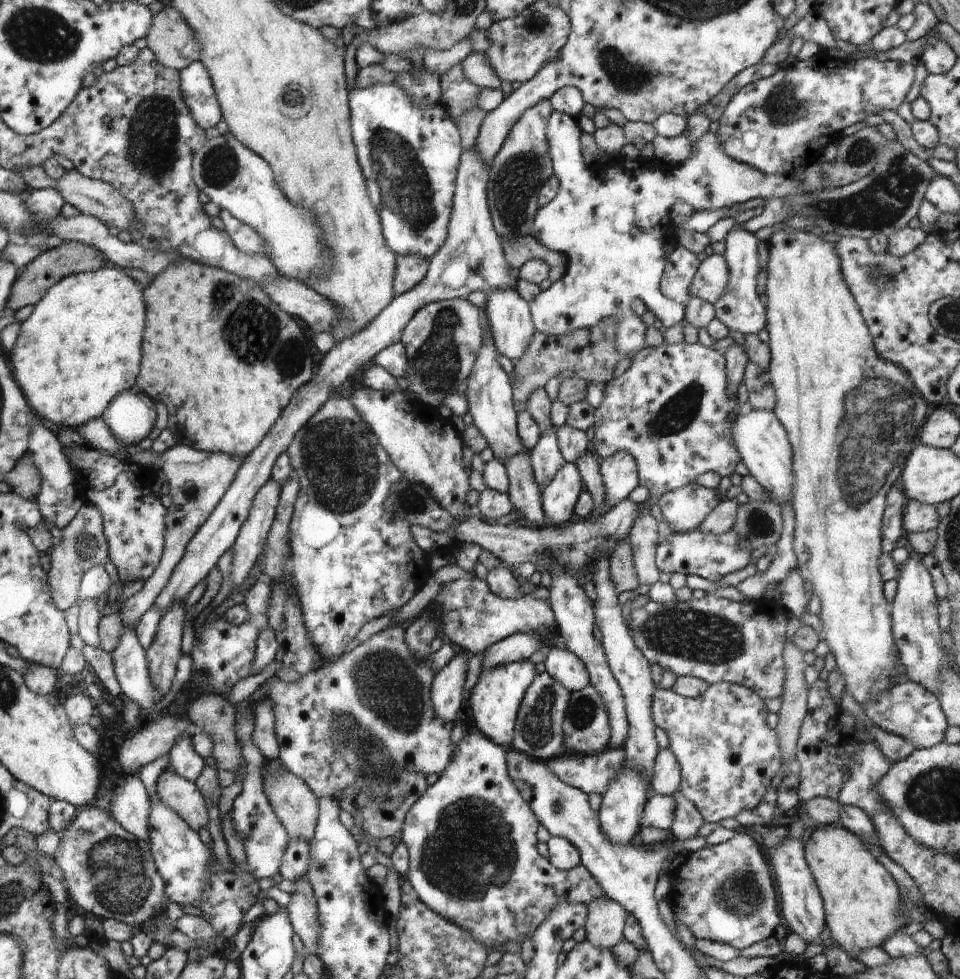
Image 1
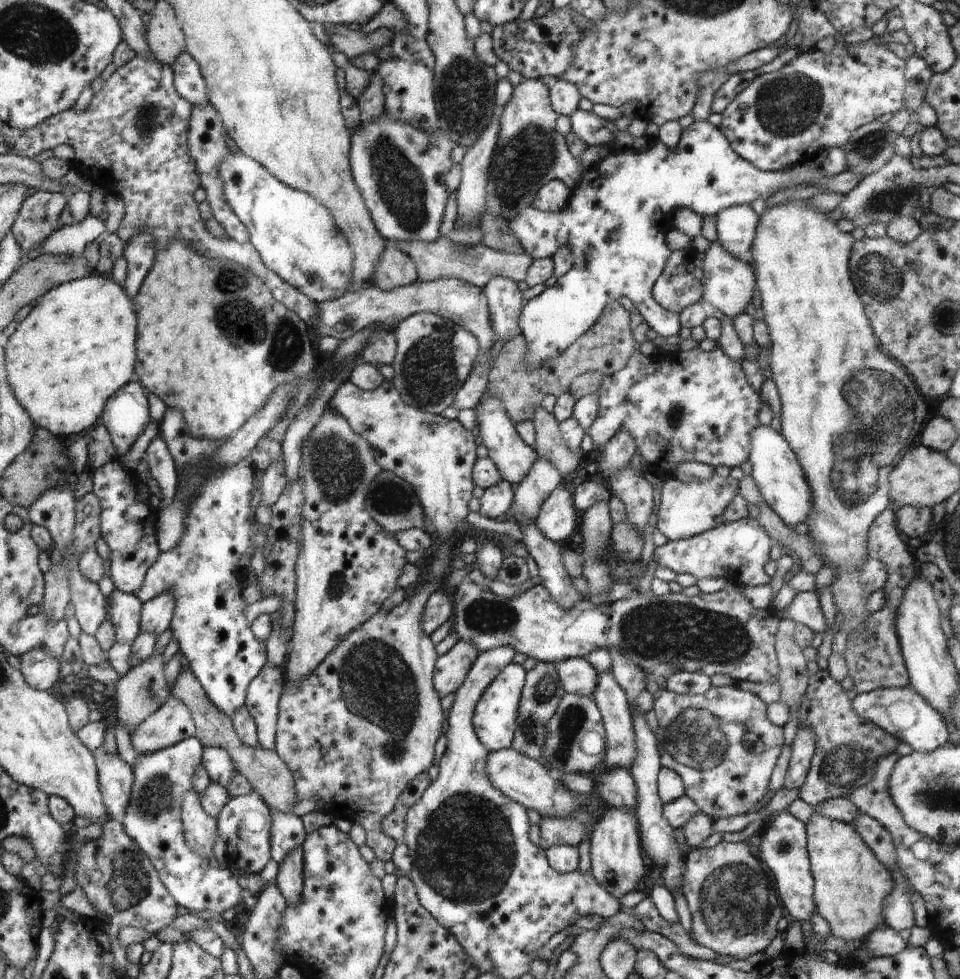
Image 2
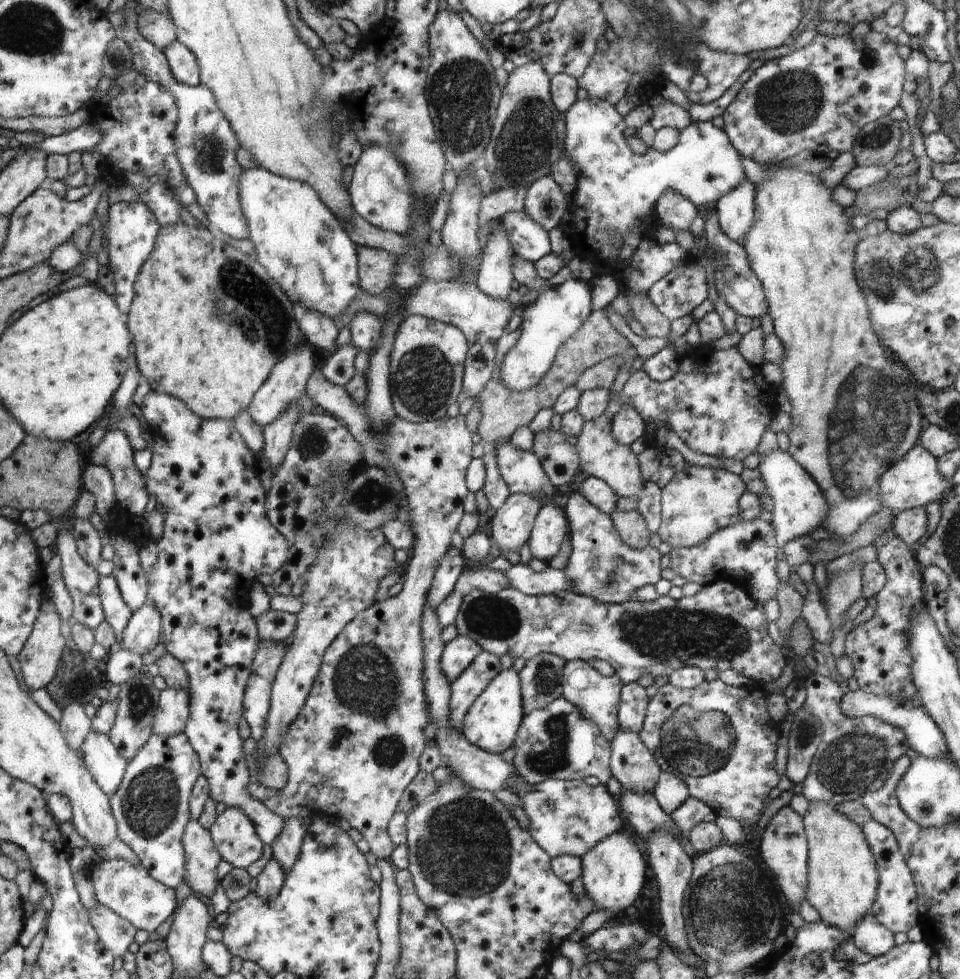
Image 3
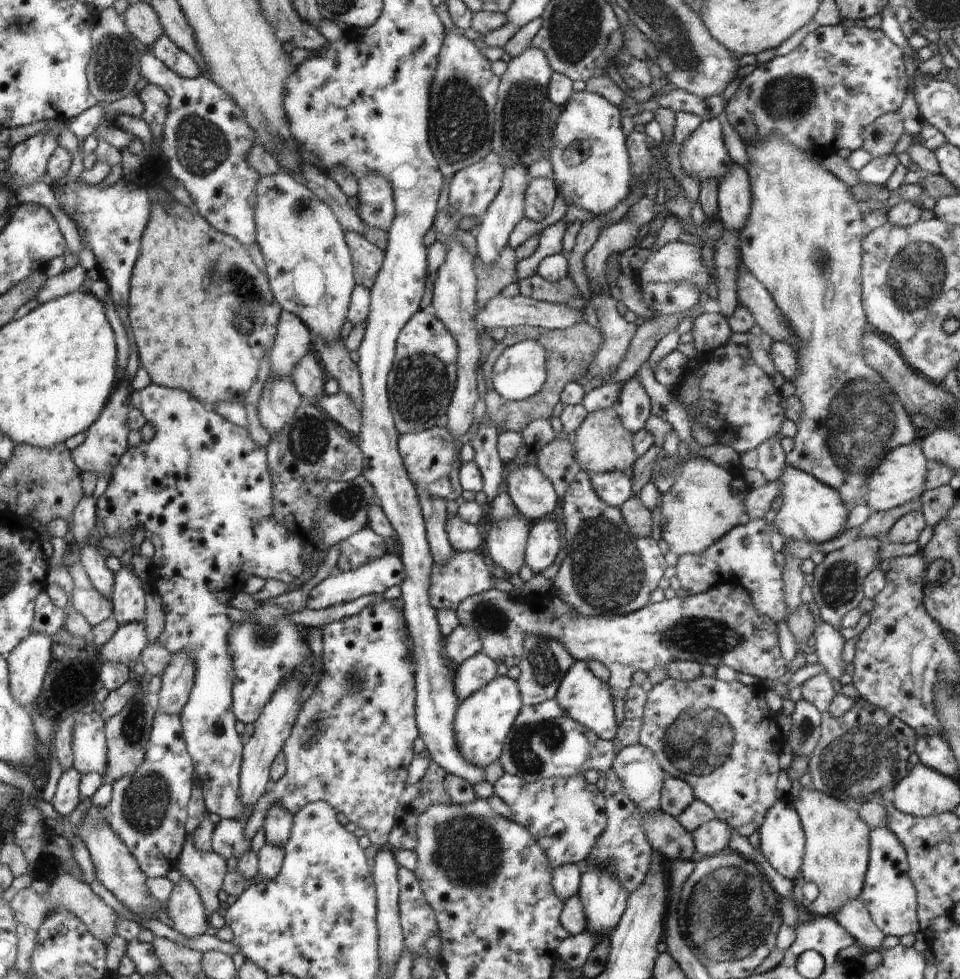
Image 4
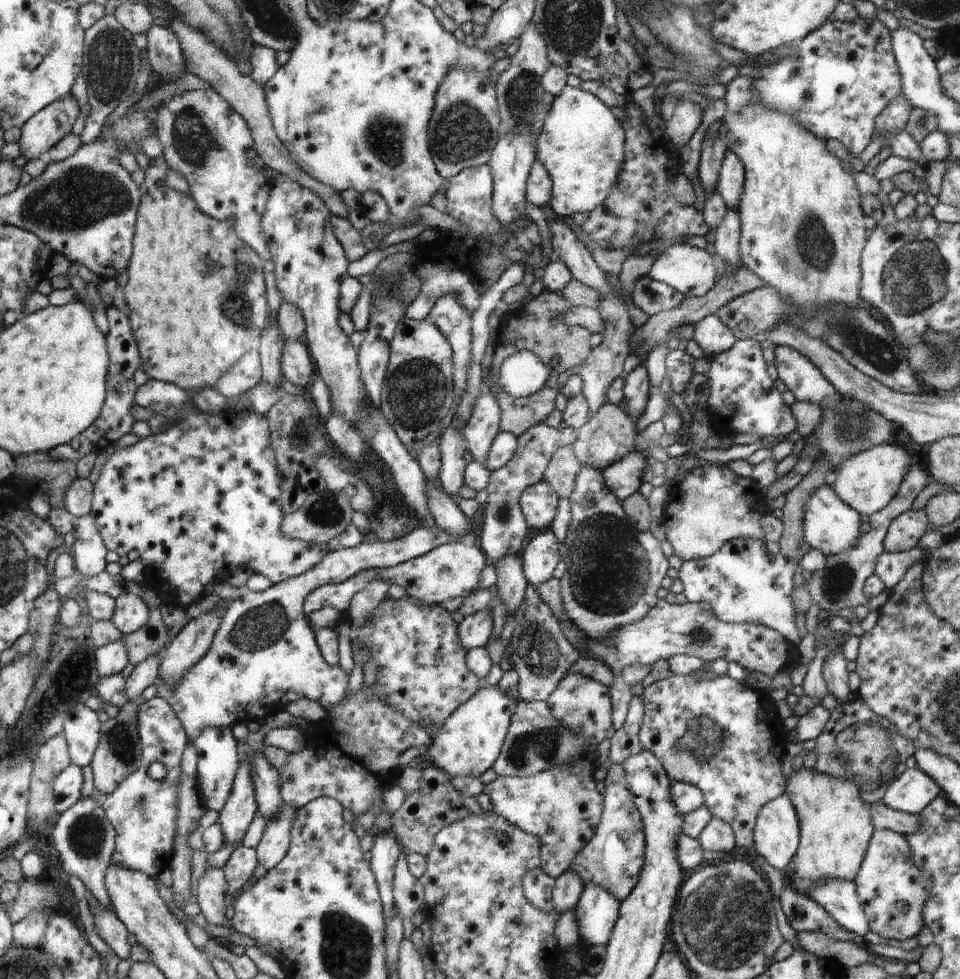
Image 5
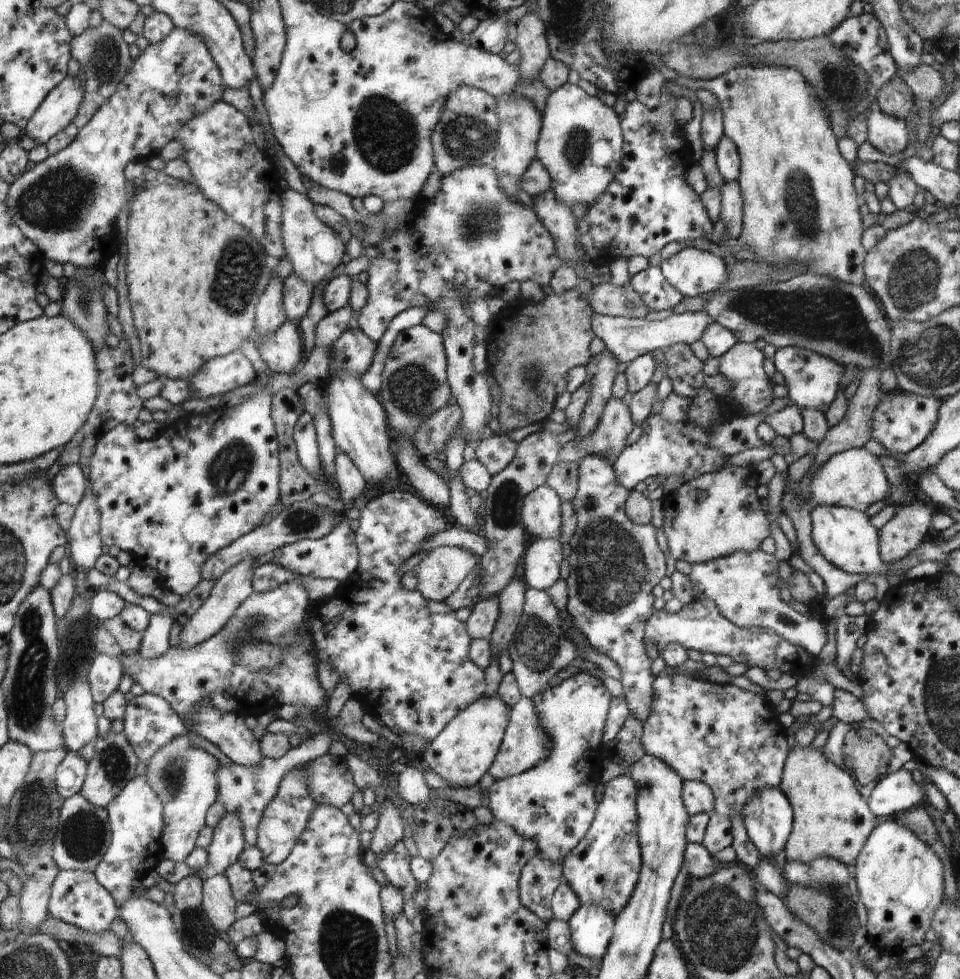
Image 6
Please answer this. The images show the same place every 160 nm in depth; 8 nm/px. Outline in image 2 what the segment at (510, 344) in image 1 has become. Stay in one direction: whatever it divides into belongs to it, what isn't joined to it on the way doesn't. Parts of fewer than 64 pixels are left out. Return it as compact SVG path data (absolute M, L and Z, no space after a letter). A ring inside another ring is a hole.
M493 276L483 291L496 341L506 342L516 334L520 335L520 315L523 314L524 302L517 282L504 276Z

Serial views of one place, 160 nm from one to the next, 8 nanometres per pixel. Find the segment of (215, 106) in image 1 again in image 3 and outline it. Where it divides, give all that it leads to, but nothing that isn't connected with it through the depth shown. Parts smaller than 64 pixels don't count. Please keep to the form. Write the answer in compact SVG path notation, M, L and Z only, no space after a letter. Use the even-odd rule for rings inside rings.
M178 39L164 50L164 54L167 56L172 76L175 76L178 82L184 82L190 86L198 86L202 83L195 54Z

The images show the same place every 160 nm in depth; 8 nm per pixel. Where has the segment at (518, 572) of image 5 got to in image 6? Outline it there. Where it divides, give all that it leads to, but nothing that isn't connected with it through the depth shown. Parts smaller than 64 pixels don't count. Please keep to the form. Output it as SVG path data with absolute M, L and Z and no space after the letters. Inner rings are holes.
M515 576L508 582L508 586L496 596L500 609L499 621L488 641L496 644L501 653L509 647L512 636L517 630L518 622L521 620L525 602L524 586L524 582Z

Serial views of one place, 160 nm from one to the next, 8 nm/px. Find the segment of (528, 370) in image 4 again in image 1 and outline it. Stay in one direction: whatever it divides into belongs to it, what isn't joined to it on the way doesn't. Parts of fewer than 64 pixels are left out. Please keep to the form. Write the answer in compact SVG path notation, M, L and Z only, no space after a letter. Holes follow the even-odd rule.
M552 112L550 122L547 124L547 143L548 143L548 154L550 154L552 166L553 166L553 175L558 178L560 187L557 193L557 196L554 196L548 204L544 207L539 208L539 212L535 218L535 226L534 230L530 232L530 235L536 238L536 240L540 240L540 244L544 244L548 250L552 250L555 252L560 252L560 254L564 254L566 258L569 259L567 272L565 276L562 276L557 283L552 283L550 287L546 290L542 290L538 296L534 298L532 301L528 301L528 306L530 309L530 314L532 316L532 323L534 326L534 330L536 332L542 332L542 334L548 334L548 336L561 336L564 334L568 334L568 332L575 332L580 328L593 328L598 326L599 324L603 324L606 320L611 318L616 318L616 348L620 353L621 360L618 365L617 374L622 375L628 368L630 368L632 362L631 358L634 358L642 348L646 346L646 332L647 328L644 324L642 318L638 316L632 310L632 302L636 298L640 298L642 302L647 306L648 311L652 311L652 314L656 316L656 319L662 321L662 325L667 329L675 326L676 324L680 324L682 320L686 320L685 317L685 306L680 304L680 302L676 302L676 300L671 300L662 294L660 290L660 284L662 282L662 278L664 275L664 268L666 267L666 252L664 252L664 244L666 244L666 236L668 236L668 228L670 228L670 216L671 216L671 208L672 205L678 201L682 200L686 203L689 203L690 206L694 209L695 212L698 210L718 210L718 208L729 208L734 205L742 204L742 202L748 202L749 200L754 200L755 198L772 198L772 196L777 198L786 198L786 196L796 196L796 194L800 194L800 192L814 192L814 190L825 190L831 189L833 187L830 186L830 180L826 178L822 174L822 170L820 170L819 164L812 164L810 166L806 166L806 168L798 168L796 170L796 174L791 176L780 176L780 174L764 174L762 172L758 172L756 168L752 168L752 166L748 166L746 164L740 164L738 161L734 160L731 156L728 156L724 149L722 148L722 144L716 135L708 132L707 135L704 135L702 138L698 138L698 142L694 142L692 146L692 152L690 152L690 156L688 156L688 160L682 164L682 166L678 168L668 168L668 164L663 164L661 162L652 161L650 162L648 159L642 159L642 162L638 163L640 168L636 168L635 171L626 170L625 157L619 157L618 160L612 164L610 168L604 173L600 175L595 175L590 171L590 165L584 164L583 158L583 150L582 150L582 133L593 135L596 132L596 128L592 118L588 118L585 115L580 115L578 118L570 117L568 114L563 114L562 112Z

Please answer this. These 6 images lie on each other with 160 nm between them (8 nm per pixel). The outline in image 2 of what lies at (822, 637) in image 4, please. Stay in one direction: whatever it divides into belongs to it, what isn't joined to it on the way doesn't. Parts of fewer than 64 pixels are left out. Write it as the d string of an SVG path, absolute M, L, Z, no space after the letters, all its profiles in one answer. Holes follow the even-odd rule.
M814 591L797 592L791 604L781 613L784 617L790 617L795 623L806 625L815 631L815 634L825 634L826 619L822 614L819 596Z

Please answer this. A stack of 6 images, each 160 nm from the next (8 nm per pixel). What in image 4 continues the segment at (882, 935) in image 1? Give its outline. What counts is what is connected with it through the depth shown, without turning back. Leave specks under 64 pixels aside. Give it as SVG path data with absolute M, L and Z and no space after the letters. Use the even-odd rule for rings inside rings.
M811 785L802 788L798 796L791 799L806 831L806 854L796 881L797 890L792 898L811 917L834 917L836 909L843 907L850 899L859 898L868 870L869 834L872 828L852 806L838 797L820 792ZM806 882L814 882L818 886L819 894L812 902L808 901L799 889L799 885Z

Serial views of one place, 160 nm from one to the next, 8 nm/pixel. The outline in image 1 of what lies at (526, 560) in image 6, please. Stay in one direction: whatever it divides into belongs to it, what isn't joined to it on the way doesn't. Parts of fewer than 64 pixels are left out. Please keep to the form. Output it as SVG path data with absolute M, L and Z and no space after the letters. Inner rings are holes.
M565 462L556 472L552 482L541 490L543 512L546 523L551 525L566 525L572 521L574 504L584 492L583 477L572 462Z

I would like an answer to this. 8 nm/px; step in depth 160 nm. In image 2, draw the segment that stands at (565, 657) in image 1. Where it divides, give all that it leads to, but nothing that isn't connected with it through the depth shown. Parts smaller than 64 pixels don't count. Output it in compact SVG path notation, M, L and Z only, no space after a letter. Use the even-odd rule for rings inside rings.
M585 657L566 659L560 661L555 667L560 680L563 682L566 694L572 693L592 697L596 691L599 676L598 671Z

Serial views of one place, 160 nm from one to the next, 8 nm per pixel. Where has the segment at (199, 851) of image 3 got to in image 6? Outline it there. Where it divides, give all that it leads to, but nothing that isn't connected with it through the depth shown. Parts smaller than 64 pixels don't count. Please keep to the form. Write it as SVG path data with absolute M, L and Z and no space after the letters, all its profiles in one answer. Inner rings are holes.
M209 873L203 881L203 905L202 908L207 912L210 923L220 933L228 933L234 924L235 896L230 892L231 884L224 875Z

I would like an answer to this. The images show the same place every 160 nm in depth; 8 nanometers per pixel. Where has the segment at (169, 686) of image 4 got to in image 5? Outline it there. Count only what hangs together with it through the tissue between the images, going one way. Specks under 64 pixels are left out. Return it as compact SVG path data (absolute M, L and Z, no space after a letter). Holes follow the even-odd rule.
M214 609L196 618L190 618L170 645L162 650L160 680L169 685L175 683L205 652L208 652L225 614L225 610Z

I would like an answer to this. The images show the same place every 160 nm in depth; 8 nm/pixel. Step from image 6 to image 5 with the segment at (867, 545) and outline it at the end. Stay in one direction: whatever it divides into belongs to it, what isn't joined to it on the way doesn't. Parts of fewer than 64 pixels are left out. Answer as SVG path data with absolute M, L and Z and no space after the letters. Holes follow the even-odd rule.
M826 484L812 493L806 508L803 540L810 544L813 549L819 550L827 557L850 551L851 548L859 544L860 525L862 524L860 514L851 505L840 500L830 484ZM920 546L897 553L884 551L876 559L873 573L879 576L885 588L890 590L899 584L913 565L926 561L928 558L929 551Z

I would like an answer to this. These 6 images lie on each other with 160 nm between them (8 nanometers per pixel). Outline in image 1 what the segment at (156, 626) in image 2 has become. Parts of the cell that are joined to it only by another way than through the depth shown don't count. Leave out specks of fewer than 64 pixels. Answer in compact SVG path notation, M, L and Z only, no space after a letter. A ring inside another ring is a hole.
M476 144L470 146L470 149L464 152L459 168L455 206L452 208L451 224L448 224L448 240L439 252L429 259L428 274L424 276L420 284L405 294L396 295L391 305L382 314L376 316L368 326L364 326L364 330L358 330L358 334L352 334L344 340L337 340L337 344L322 360L320 372L316 372L311 382L300 388L294 395L291 403L284 408L283 415L276 420L275 426L267 434L267 438L246 458L246 462L240 466L236 479L230 484L222 500L218 502L212 514L190 540L180 564L170 576L170 582L164 586L164 590L156 598L155 606L162 615L172 604L178 604L178 600L188 598L196 585L206 579L209 572L217 566L220 557L235 544L258 490L271 479L276 457L287 451L292 438L303 429L304 424L307 424L312 416L316 415L316 412L320 411L322 404L330 398L330 394L338 386L342 386L350 376L354 376L364 363L367 365L368 362L372 363L375 357L388 346L401 342L404 328L416 312L420 311L420 308L447 299L467 300L469 294L475 291L482 291L486 296L490 296L498 288L517 290L517 280L512 278L512 272L504 256L502 239L496 233L494 218L491 217L487 202L488 172L490 172L490 165L486 166L480 160L480 154L476 152Z

